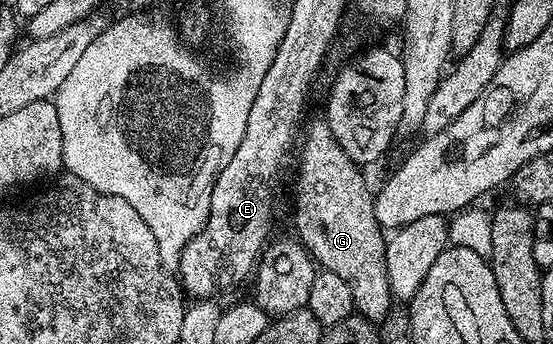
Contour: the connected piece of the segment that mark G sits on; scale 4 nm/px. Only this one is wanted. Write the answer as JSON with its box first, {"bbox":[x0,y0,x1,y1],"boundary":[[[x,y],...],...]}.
{"bbox":[296,118,395,325],"boundary":[[[328,118],[304,124],[301,164],[297,167],[296,238],[313,257],[318,268],[347,281],[356,314],[378,325],[389,315],[395,300],[388,283],[385,247],[387,235],[375,217],[375,195],[360,166],[335,141]]]}

